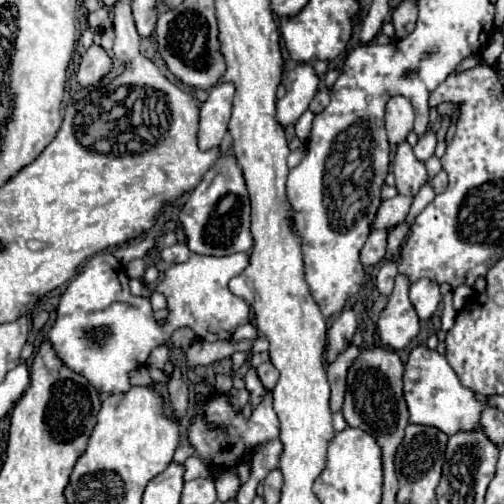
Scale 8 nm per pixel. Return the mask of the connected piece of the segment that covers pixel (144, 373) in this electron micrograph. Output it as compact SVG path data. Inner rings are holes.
M146 366L132 370L132 372L128 374L128 378L130 378L130 384L132 384L132 386L150 386L150 384L152 384L152 378L148 376L148 368L146 368Z

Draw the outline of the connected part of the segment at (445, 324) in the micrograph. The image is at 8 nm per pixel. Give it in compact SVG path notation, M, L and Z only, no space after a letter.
M448 292L448 294L444 296L442 304L444 304L444 308L442 308L441 329L448 332L454 325L456 318L456 310L454 310L454 306L452 306L452 292Z

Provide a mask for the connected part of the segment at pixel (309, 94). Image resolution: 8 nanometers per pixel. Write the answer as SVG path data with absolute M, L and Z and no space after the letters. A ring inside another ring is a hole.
M298 64L294 70L290 70L284 78L286 96L278 102L278 122L282 126L294 124L302 112L308 110L308 104L312 102L314 94L318 92L318 74L314 72L312 64Z

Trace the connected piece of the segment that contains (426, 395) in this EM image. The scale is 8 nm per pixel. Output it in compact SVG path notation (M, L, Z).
M416 346L410 352L404 368L406 368L402 378L404 398L408 404L412 424L434 426L448 436L456 432L472 432L480 428L480 416L482 416L484 404L476 398L476 394L470 388L460 384L456 372L450 368L450 364L442 354L438 354L436 350L430 350L428 346Z

